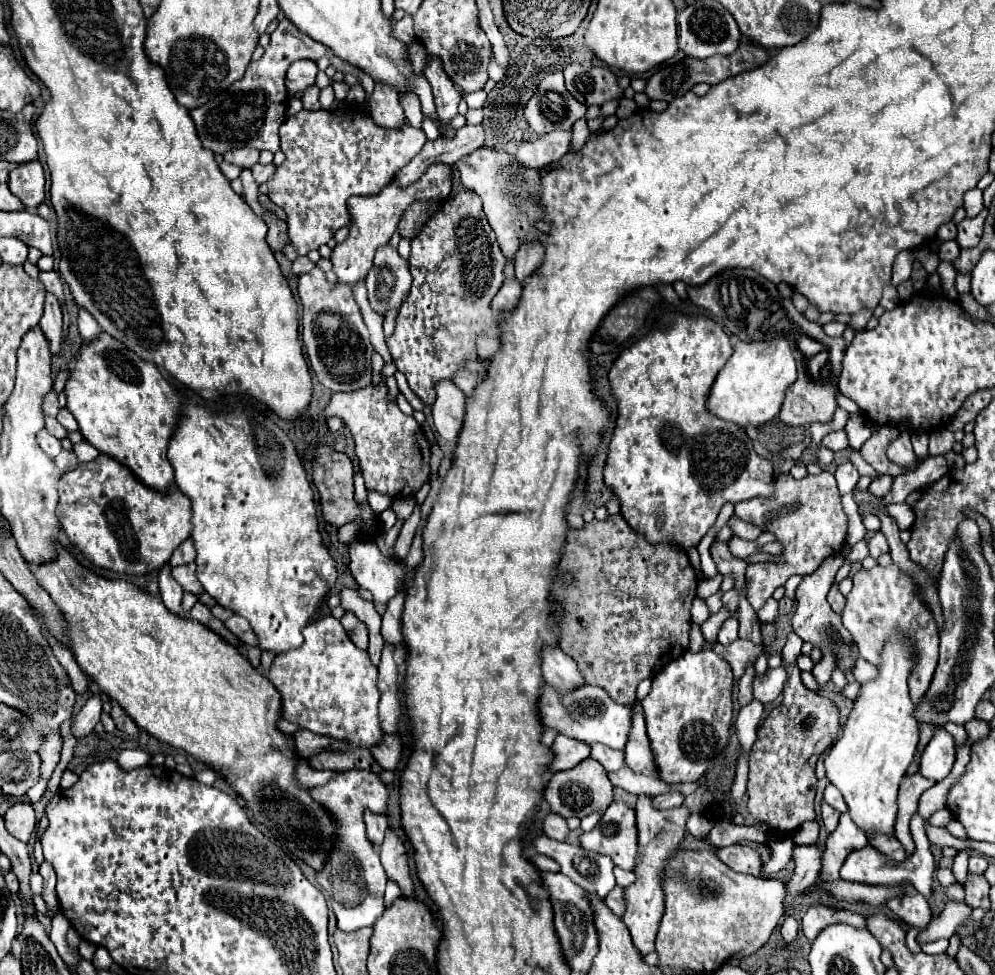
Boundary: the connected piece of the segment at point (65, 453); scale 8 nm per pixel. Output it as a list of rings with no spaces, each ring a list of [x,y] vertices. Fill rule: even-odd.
[[[61,450],[61,454],[55,458],[55,462],[57,462],[57,466],[59,466],[59,470],[65,474],[67,470],[73,470],[77,464],[79,464],[79,460],[77,460],[77,456],[71,452],[71,450]]]

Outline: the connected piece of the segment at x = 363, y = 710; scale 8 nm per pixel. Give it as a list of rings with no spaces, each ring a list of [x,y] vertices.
[[[333,616],[311,622],[303,630],[303,636],[305,636],[303,646],[297,650],[275,656],[273,666],[267,674],[267,678],[275,684],[275,688],[283,696],[283,718],[289,722],[295,722],[301,728],[311,730],[315,734],[345,740],[349,748],[373,748],[373,746],[377,746],[383,732],[379,728],[379,718],[377,718],[377,702],[379,702],[377,668],[369,662],[369,654],[359,650],[347,638],[347,632],[343,630],[341,622]]]

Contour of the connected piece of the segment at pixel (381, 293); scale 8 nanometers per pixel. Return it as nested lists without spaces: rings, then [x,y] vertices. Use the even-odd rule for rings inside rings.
[[[387,244],[375,252],[373,268],[367,274],[369,304],[375,312],[385,314],[389,308],[399,308],[411,288],[409,262]]]

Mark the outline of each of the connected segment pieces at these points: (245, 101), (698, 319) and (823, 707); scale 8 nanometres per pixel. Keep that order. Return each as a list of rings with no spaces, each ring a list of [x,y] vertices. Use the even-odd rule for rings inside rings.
[[[287,18],[279,20],[275,32],[271,34],[271,42],[265,48],[265,54],[261,60],[251,62],[245,76],[231,84],[225,92],[215,96],[205,106],[199,106],[191,110],[191,118],[197,128],[197,136],[201,144],[215,152],[225,154],[233,148],[251,146],[257,150],[279,150],[279,126],[287,118],[287,90],[275,90],[275,78],[285,78],[287,68],[301,58],[319,60],[327,54],[327,48],[315,40],[311,40],[307,34],[299,32]]]
[[[671,316],[667,326],[667,332],[659,334],[659,336],[651,336],[651,338],[641,338],[637,340],[633,346],[629,346],[625,352],[621,352],[621,356],[615,360],[611,372],[609,372],[609,382],[613,388],[613,394],[617,398],[617,426],[613,432],[613,440],[609,444],[609,458],[607,458],[607,466],[605,466],[605,484],[607,488],[615,494],[615,498],[621,504],[621,516],[627,520],[627,524],[643,534],[647,538],[647,542],[651,544],[659,544],[659,542],[669,542],[675,544],[681,550],[689,550],[689,548],[697,548],[697,544],[701,542],[701,538],[713,528],[721,508],[725,502],[737,504],[741,500],[749,500],[755,496],[773,496],[773,464],[767,458],[759,458],[759,454],[753,450],[753,446],[749,446],[749,438],[747,432],[741,426],[735,426],[733,422],[723,422],[721,418],[715,418],[715,414],[711,414],[705,406],[709,390],[719,374],[719,370],[725,366],[725,362],[729,360],[729,356],[733,354],[733,348],[729,344],[729,336],[723,332],[723,328],[719,324],[715,324],[713,320],[705,318],[705,316]]]
[[[789,634],[787,644],[781,652],[783,666],[789,674],[789,680],[783,690],[783,700],[777,708],[769,712],[765,722],[759,726],[757,740],[751,748],[749,758],[749,782],[747,782],[747,810],[749,814],[767,824],[771,834],[789,836],[803,822],[815,820],[813,796],[817,786],[815,764],[821,752],[833,744],[839,730],[839,710],[837,706],[821,694],[807,690],[799,678],[801,670],[795,666],[797,656],[801,654],[803,640],[797,634]]]

